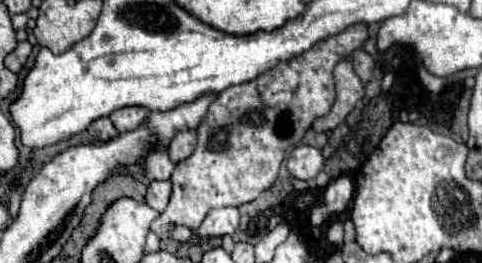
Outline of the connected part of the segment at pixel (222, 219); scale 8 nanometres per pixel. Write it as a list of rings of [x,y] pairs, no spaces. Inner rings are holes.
[[[218,208],[218,210],[212,210],[204,218],[202,226],[194,232],[202,240],[218,238],[218,236],[232,236],[238,228],[238,222],[240,222],[238,208]]]

